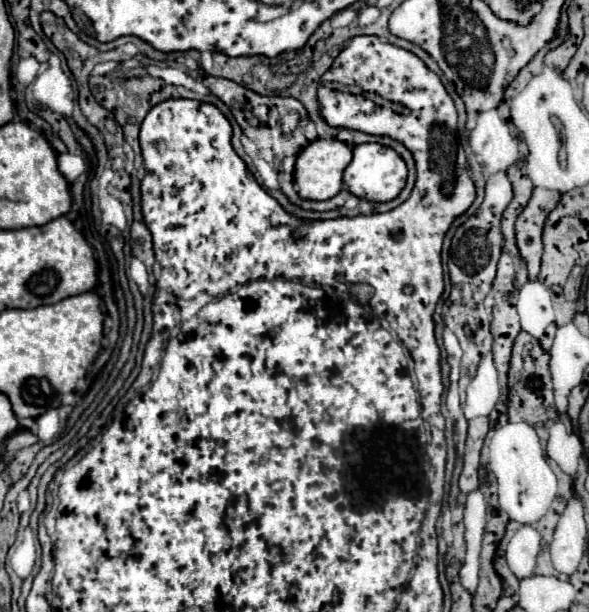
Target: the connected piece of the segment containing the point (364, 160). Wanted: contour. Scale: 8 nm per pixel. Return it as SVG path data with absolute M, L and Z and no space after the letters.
M359 144L353 148L353 160L345 168L343 182L357 198L365 198L371 202L389 202L397 198L399 192L405 188L407 164L393 148L381 144Z

